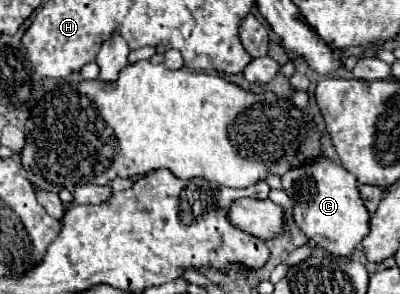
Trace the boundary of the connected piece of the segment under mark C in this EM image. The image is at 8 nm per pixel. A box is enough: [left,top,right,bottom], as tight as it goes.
[282,158,370,258]

